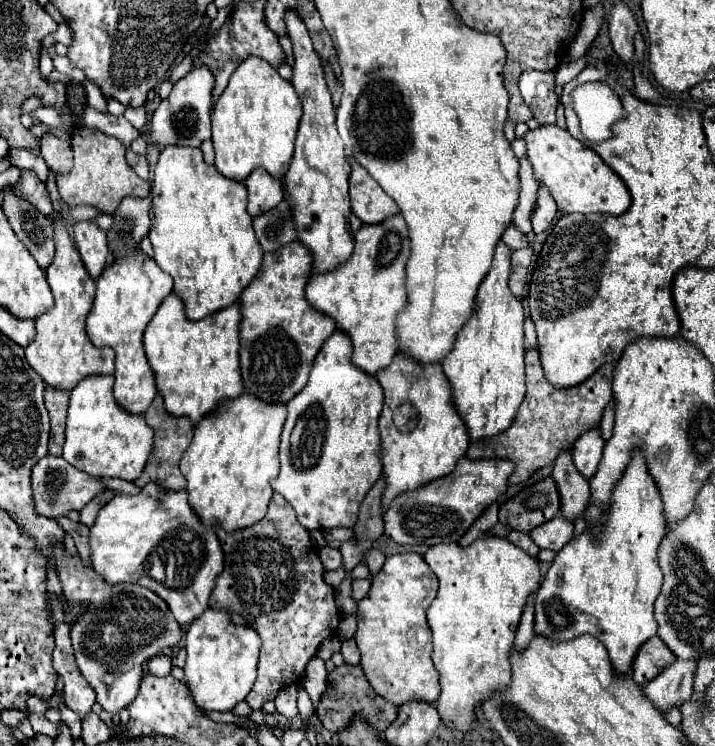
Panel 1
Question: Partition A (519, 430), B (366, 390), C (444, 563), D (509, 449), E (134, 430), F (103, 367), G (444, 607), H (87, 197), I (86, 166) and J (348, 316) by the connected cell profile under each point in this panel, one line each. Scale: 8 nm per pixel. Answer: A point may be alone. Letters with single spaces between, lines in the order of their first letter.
A D
B
C G
E
F
H I
J

